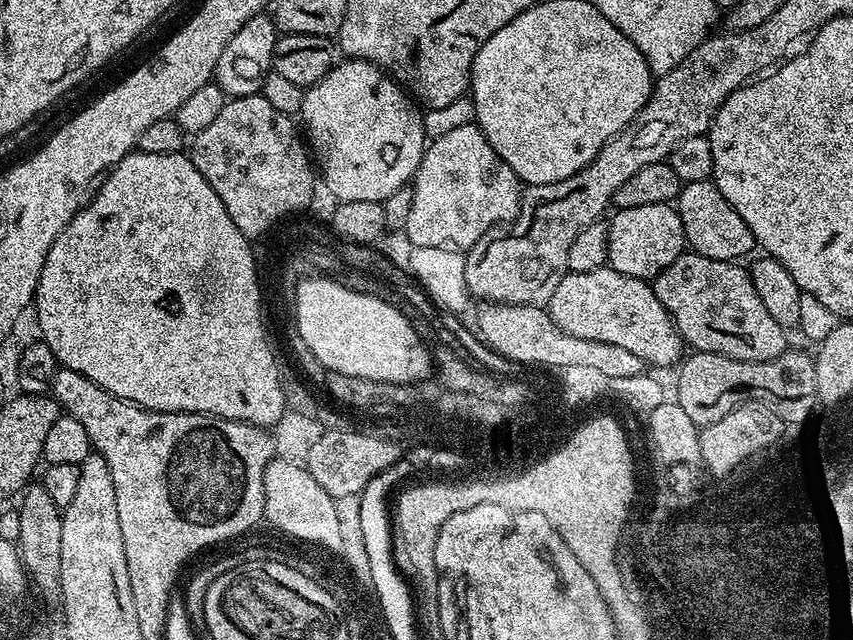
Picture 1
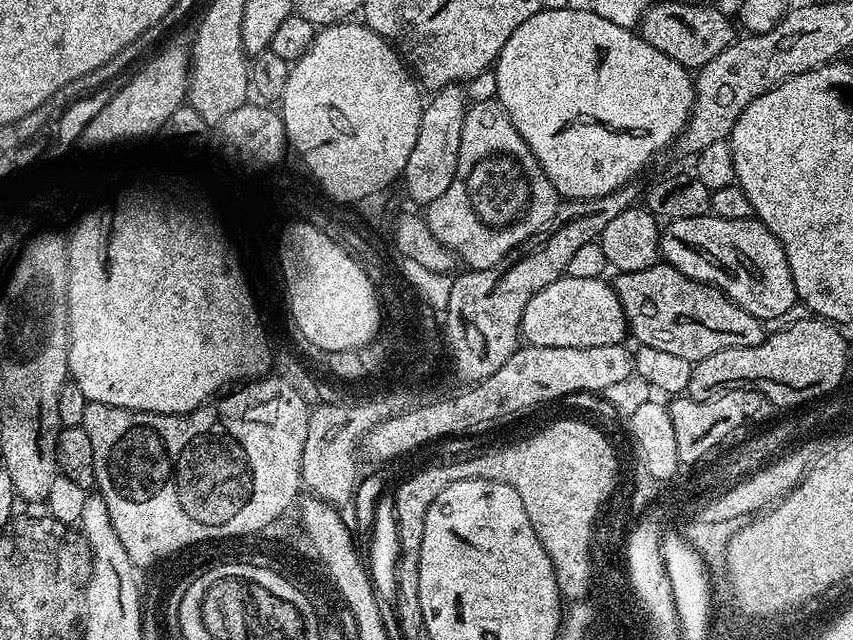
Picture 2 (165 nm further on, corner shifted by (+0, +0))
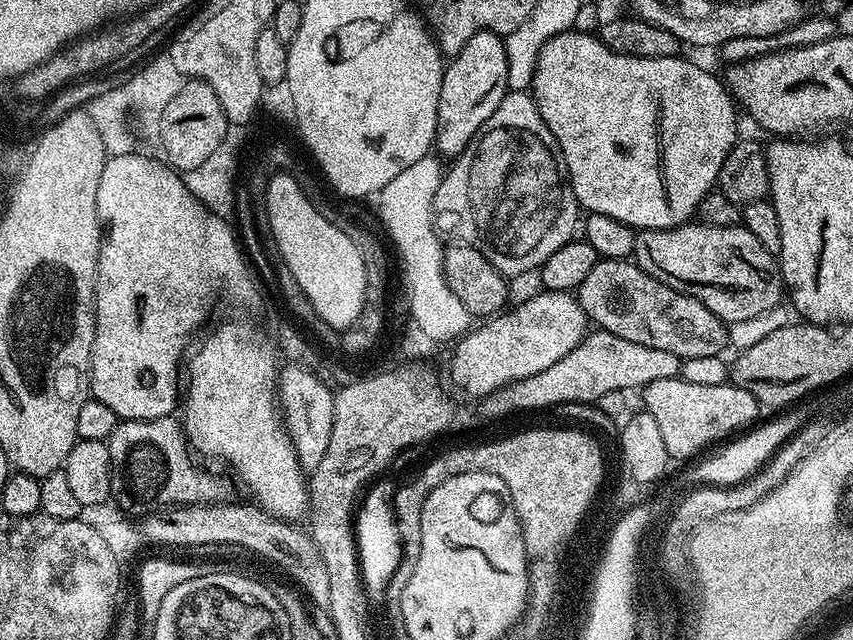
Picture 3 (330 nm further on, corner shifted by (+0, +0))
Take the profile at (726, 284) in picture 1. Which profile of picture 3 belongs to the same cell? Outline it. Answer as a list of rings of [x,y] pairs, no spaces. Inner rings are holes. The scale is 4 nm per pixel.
[[[597,259],[594,270],[582,278],[578,299],[593,325],[626,338],[626,342],[638,342],[638,346],[670,350],[681,361],[721,355],[728,344],[729,325],[706,310],[698,298],[658,282],[656,276],[646,274],[631,259]]]

